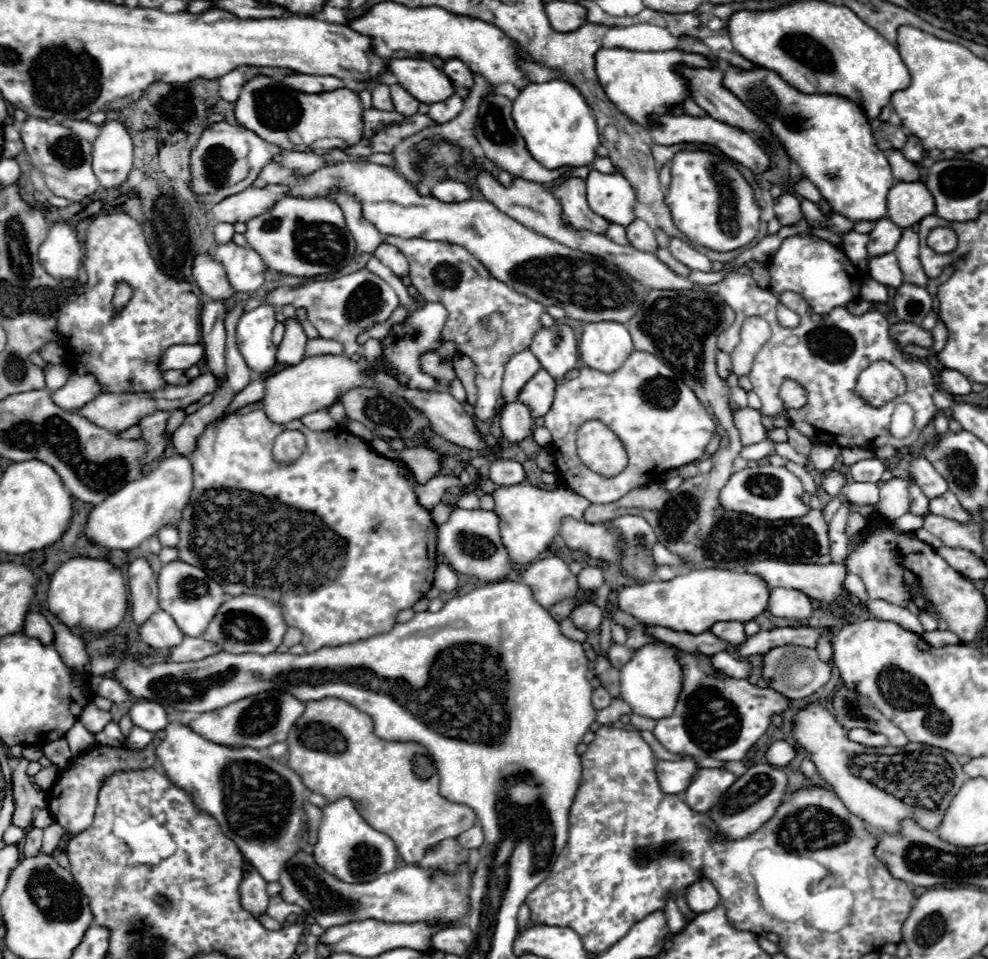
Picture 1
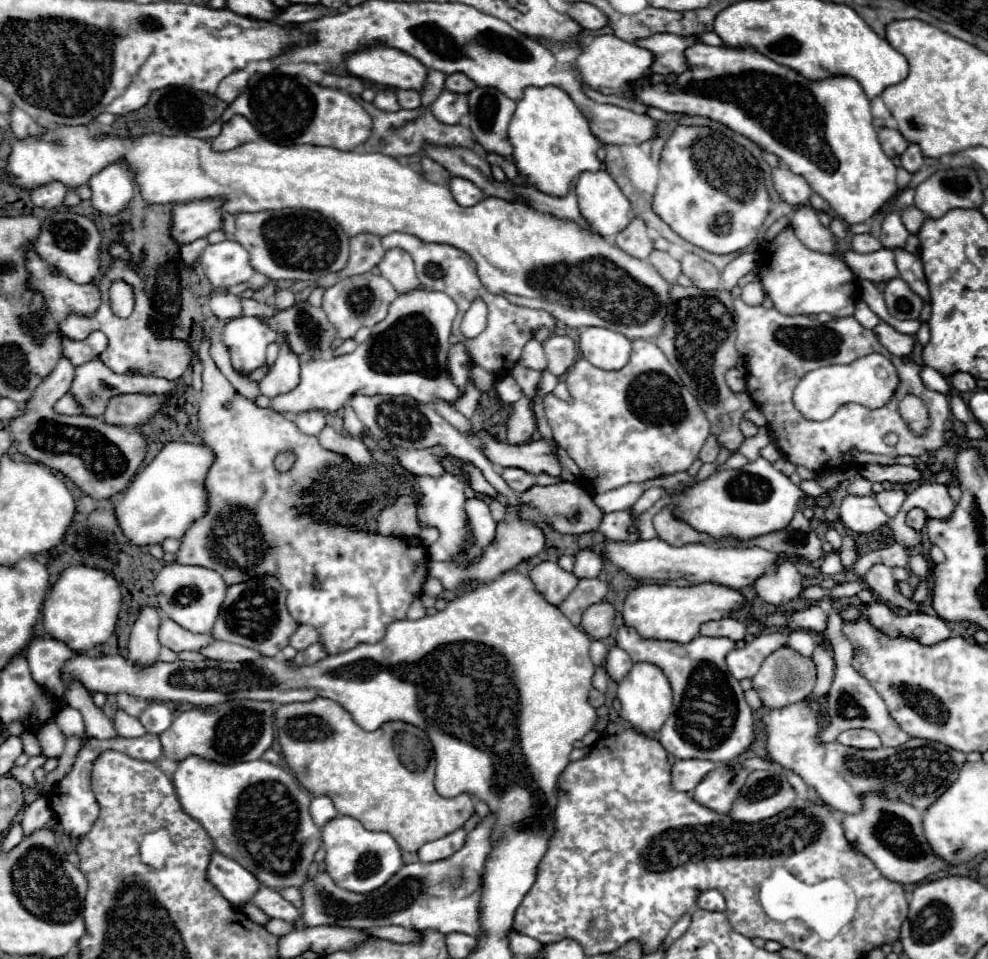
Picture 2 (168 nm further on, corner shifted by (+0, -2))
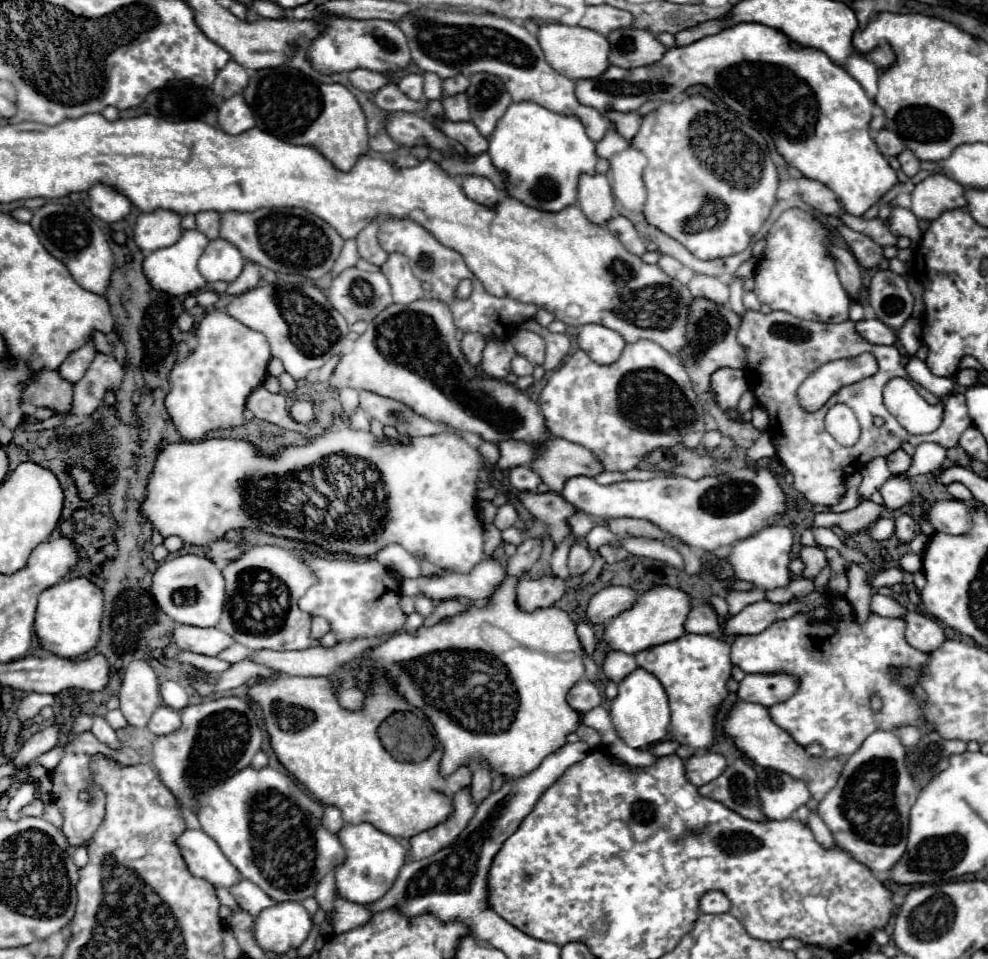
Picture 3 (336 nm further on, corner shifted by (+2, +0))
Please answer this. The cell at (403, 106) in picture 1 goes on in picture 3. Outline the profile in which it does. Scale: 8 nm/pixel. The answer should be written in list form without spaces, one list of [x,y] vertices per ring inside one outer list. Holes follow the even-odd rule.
[[[410,73],[410,75],[406,75],[406,77],[402,77],[402,79],[398,81],[398,89],[400,89],[406,97],[410,97],[410,99],[414,99],[414,101],[422,101],[422,99],[424,99],[422,83],[424,83],[422,75]]]

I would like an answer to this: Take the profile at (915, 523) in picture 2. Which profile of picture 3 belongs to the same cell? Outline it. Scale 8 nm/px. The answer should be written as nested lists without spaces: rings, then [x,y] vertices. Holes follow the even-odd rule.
[[[900,515],[896,519],[896,537],[902,541],[902,543],[908,543],[912,537],[916,535],[916,523],[912,519],[912,515]]]

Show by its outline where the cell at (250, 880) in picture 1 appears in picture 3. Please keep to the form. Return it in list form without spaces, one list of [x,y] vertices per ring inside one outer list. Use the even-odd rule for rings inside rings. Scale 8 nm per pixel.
[[[186,829],[178,839],[182,857],[194,877],[206,879],[214,887],[230,889],[242,881],[240,871],[226,859],[216,841],[200,829]]]

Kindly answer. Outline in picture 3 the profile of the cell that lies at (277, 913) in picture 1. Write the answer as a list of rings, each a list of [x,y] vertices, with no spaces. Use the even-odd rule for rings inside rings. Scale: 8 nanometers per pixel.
[[[242,879],[238,885],[234,885],[234,889],[230,889],[230,893],[238,901],[238,905],[244,911],[248,911],[252,917],[258,917],[264,909],[276,905],[276,901],[270,895],[266,895],[256,883],[252,883],[248,879]]]

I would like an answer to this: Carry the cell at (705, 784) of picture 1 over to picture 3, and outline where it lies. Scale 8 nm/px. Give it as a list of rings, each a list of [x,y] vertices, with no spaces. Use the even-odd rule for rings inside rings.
[[[736,759],[734,763],[730,763],[720,777],[702,785],[698,793],[724,803],[728,809],[746,819],[766,821],[766,817],[762,817],[762,811],[758,809],[756,771],[744,759]]]

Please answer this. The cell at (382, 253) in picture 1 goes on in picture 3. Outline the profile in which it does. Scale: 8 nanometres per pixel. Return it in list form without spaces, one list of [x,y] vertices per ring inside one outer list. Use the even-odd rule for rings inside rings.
[[[390,253],[388,261],[380,269],[392,285],[394,303],[410,303],[410,301],[422,299],[426,295],[422,291],[422,283],[412,275],[406,255]]]

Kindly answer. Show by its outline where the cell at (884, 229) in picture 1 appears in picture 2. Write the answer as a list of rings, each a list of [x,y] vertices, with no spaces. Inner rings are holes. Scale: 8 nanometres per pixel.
[[[892,211],[886,215],[884,223],[882,223],[882,235],[880,235],[880,241],[884,247],[888,249],[896,249],[896,247],[902,247],[908,239],[908,231],[902,223],[902,217],[898,211]]]

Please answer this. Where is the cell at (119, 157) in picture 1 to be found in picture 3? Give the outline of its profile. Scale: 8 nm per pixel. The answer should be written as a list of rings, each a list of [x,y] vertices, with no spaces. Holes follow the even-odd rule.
[[[96,183],[94,189],[88,191],[88,195],[90,195],[88,207],[92,215],[108,223],[124,219],[132,209],[132,201],[106,183]]]

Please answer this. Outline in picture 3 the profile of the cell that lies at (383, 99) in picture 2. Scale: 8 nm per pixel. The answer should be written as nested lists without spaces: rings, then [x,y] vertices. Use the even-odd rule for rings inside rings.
[[[388,83],[382,89],[378,89],[374,103],[384,111],[406,111],[406,113],[420,113],[428,105],[428,101],[410,101],[394,83]]]

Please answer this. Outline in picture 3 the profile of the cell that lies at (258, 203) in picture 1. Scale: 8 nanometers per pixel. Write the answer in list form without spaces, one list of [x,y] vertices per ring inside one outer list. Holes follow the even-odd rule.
[[[166,209],[140,213],[134,229],[134,241],[144,253],[174,245],[184,233],[182,215]]]

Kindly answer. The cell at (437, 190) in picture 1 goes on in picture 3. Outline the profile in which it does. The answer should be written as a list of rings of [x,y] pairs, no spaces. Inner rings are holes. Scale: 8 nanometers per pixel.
[[[474,175],[464,177],[462,179],[462,191],[466,193],[466,197],[470,197],[472,201],[486,205],[486,207],[496,205],[502,199],[502,193],[486,177],[474,177]]]

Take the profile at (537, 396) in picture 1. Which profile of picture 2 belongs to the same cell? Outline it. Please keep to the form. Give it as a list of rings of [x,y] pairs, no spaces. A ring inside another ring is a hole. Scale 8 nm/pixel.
[[[516,363],[512,369],[510,369],[510,375],[516,379],[516,383],[522,387],[522,393],[532,399],[538,391],[538,381],[540,381],[540,371],[534,371],[534,369],[528,369],[528,367],[522,367],[520,363]]]

